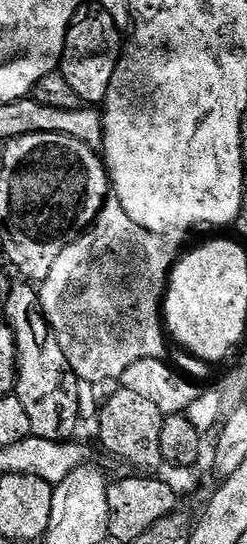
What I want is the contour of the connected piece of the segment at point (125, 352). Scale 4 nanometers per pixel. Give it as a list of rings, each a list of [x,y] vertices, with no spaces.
[[[109,199],[104,202],[104,208],[100,214],[96,216],[96,222],[89,227],[88,230],[79,237],[74,243],[70,243],[70,247],[66,247],[66,251],[62,251],[62,255],[58,255],[58,260],[54,262],[54,267],[50,267],[50,275],[46,275],[46,279],[39,282],[38,292],[40,295],[40,306],[44,308],[44,314],[48,320],[48,328],[54,338],[55,344],[62,347],[62,351],[66,355],[68,365],[76,372],[81,382],[88,381],[112,381],[120,379],[123,372],[128,367],[133,366],[142,359],[160,359],[167,358],[169,342],[166,340],[166,329],[162,324],[162,306],[164,303],[164,295],[168,288],[168,283],[172,275],[172,266],[178,260],[178,252],[171,245],[169,238],[163,233],[151,233],[146,231],[146,227],[140,227],[138,223],[134,223],[134,219],[130,219],[130,215],[126,213],[122,203],[117,199]]]

